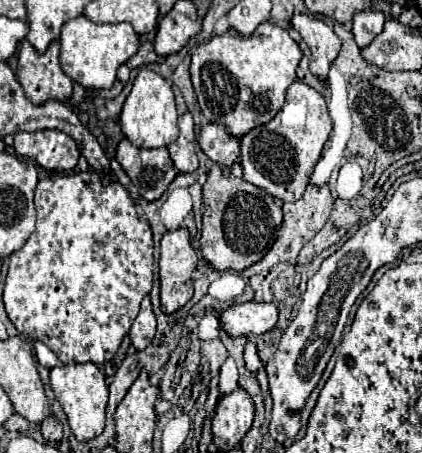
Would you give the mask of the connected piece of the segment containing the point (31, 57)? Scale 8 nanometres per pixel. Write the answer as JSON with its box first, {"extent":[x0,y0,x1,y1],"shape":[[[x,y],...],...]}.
{"extent":[17,40,73,104],"shape":[[[23,40],[17,62],[17,78],[25,96],[33,104],[43,104],[51,98],[67,100],[73,90],[73,80],[59,64],[59,40],[51,42],[43,54]]]}

